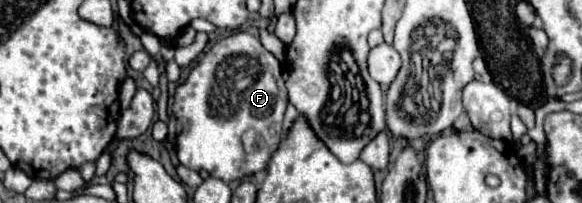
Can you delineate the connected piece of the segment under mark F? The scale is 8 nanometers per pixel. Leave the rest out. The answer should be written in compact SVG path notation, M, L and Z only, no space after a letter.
M238 31L202 55L192 67L190 75L174 91L172 117L176 119L176 145L178 159L184 167L194 171L208 171L212 177L224 179L226 183L244 179L268 167L272 153L280 145L282 119L288 105L288 93L282 79L280 61L262 47L260 39L246 31Z

